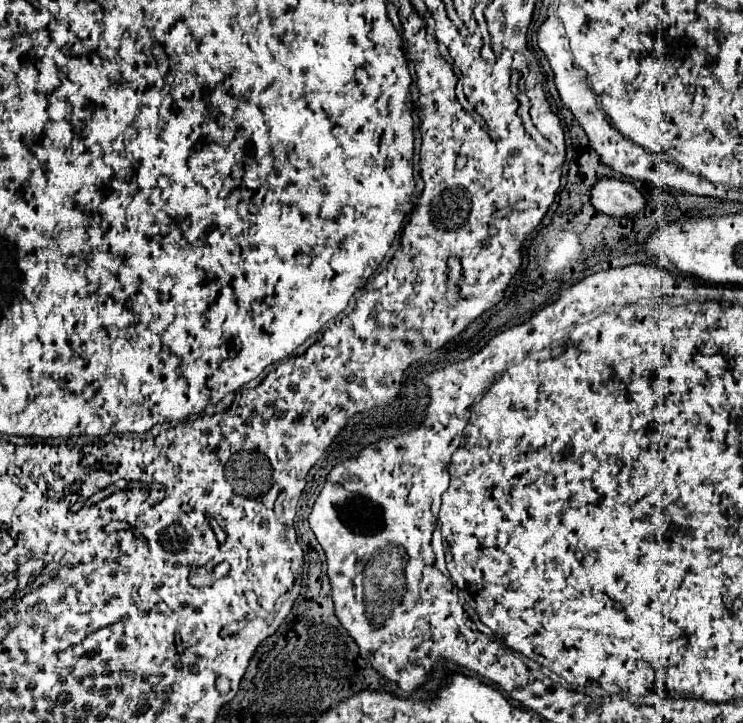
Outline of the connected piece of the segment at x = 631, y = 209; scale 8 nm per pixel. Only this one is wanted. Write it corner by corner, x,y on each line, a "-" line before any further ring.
614,178
598,180
596,186
590,190
590,198
594,208
608,216
640,214
646,208
646,200
634,188
634,184

